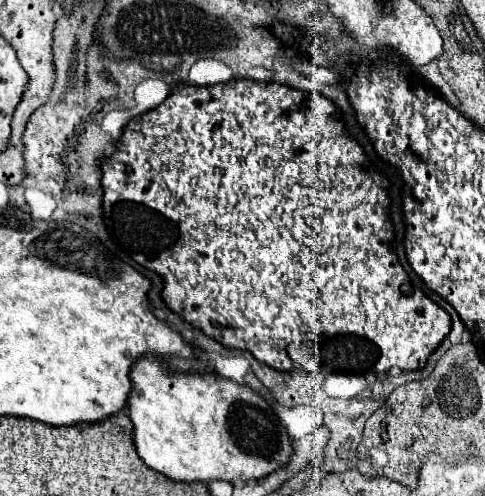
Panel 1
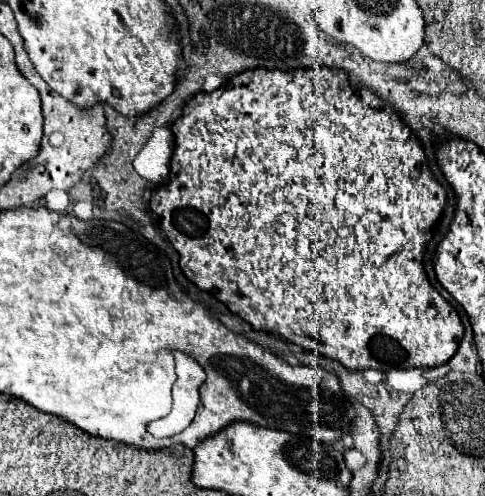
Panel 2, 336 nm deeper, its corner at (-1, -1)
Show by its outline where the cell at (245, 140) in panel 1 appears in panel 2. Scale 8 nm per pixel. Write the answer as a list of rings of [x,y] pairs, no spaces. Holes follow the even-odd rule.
[[[298,68],[298,70],[290,70],[290,72],[282,72],[282,70],[246,70],[246,72],[240,72],[236,76],[230,76],[218,90],[214,92],[200,92],[196,94],[182,110],[182,116],[172,124],[172,132],[176,136],[176,148],[174,148],[174,154],[172,154],[172,170],[170,170],[170,182],[152,190],[152,202],[150,202],[150,208],[154,214],[158,214],[162,218],[160,222],[160,228],[166,232],[166,236],[170,238],[172,246],[178,250],[180,254],[180,264],[182,264],[182,272],[186,274],[188,280],[192,280],[198,288],[206,290],[206,292],[212,292],[218,300],[222,300],[234,314],[238,314],[240,318],[244,318],[246,322],[252,324],[254,330],[268,330],[268,332],[274,332],[298,346],[304,346],[308,350],[314,350],[318,354],[324,354],[326,358],[332,358],[332,360],[338,360],[340,364],[344,364],[346,368],[350,370],[368,370],[368,368],[376,368],[376,370],[382,370],[382,372],[390,372],[394,368],[434,368],[434,366],[440,366],[440,364],[446,364],[454,352],[458,350],[458,344],[464,336],[464,326],[462,326],[462,320],[458,316],[458,312],[438,294],[436,288],[432,288],[432,284],[428,282],[428,276],[426,276],[426,270],[424,270],[424,264],[422,264],[422,258],[424,258],[424,250],[426,250],[426,244],[428,240],[432,238],[432,226],[438,222],[444,206],[446,206],[446,190],[444,186],[432,176],[430,168],[428,168],[428,162],[426,162],[426,154],[424,154],[424,148],[420,144],[420,140],[412,134],[410,128],[406,128],[406,124],[402,122],[400,114],[390,106],[386,104],[382,98],[378,98],[374,92],[366,90],[364,86],[352,86],[350,80],[348,80],[348,74],[342,72],[342,70],[332,70],[332,68]]]

